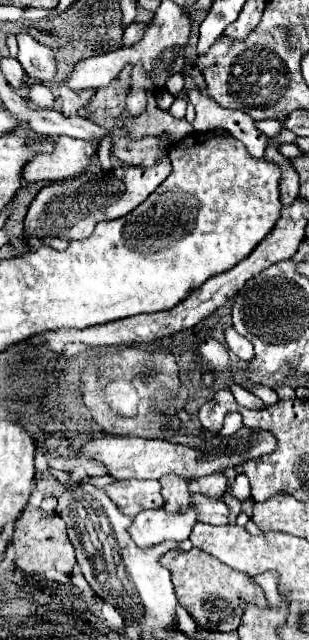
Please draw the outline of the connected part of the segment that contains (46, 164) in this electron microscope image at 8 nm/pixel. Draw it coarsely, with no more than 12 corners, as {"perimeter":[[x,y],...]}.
{"perimeter":[[47,136],[53,152],[35,152],[25,182],[67,180],[81,174],[95,146],[69,136]]}

